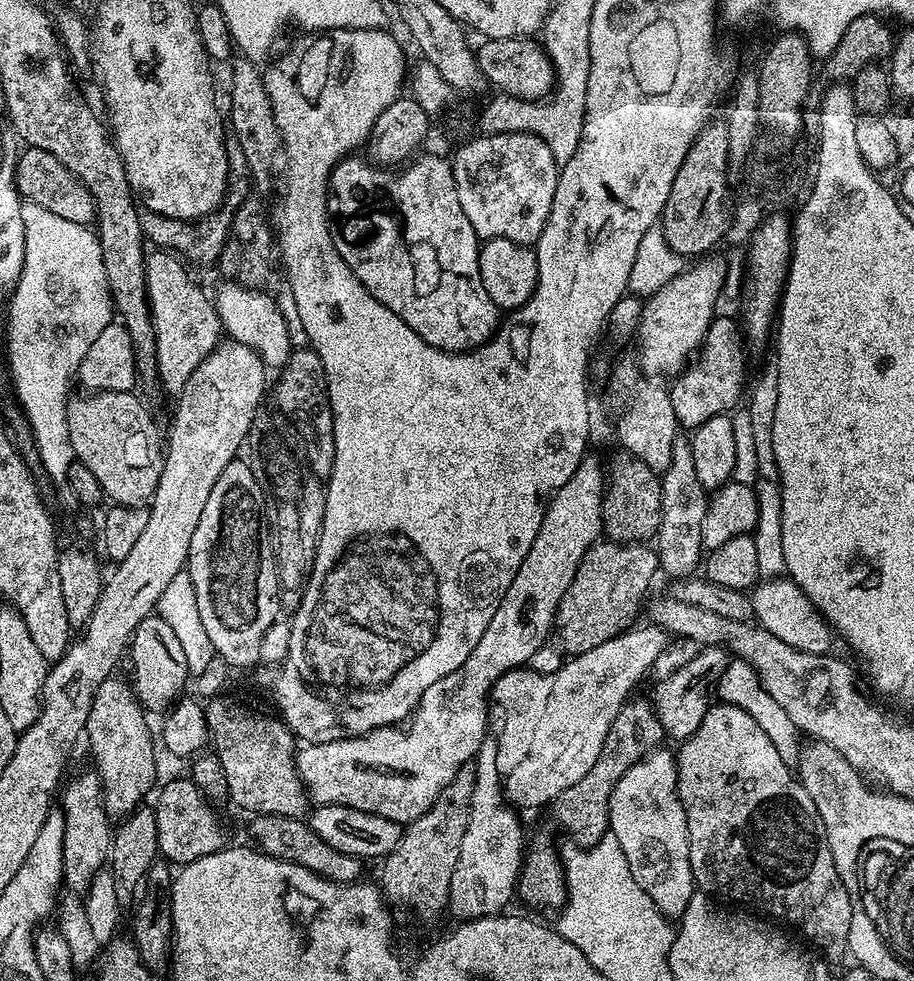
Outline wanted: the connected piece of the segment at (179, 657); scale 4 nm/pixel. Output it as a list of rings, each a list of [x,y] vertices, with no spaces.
[[[158,614],[147,616],[137,626],[135,634],[130,641],[130,660],[136,677],[131,677],[130,683],[136,690],[136,699],[145,710],[145,713],[167,713],[168,709],[176,703],[184,683],[190,680],[186,666],[186,653],[174,635],[174,629]]]

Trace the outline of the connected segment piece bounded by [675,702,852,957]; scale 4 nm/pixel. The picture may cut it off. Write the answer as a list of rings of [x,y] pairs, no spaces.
[[[716,702],[709,707],[706,718],[702,718],[702,726],[679,748],[680,752],[675,753],[676,786],[689,826],[689,862],[695,887],[707,892],[709,897],[759,910],[773,921],[789,920],[797,924],[809,940],[807,943],[817,944],[825,957],[845,955],[852,903],[834,866],[826,826],[818,814],[818,806],[814,806],[814,798],[806,794],[803,784],[782,760],[765,731],[746,710]]]

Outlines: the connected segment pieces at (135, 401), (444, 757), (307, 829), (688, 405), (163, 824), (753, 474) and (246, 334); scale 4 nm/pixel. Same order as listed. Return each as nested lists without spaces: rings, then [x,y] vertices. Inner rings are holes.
[[[135,391],[130,392],[93,392],[91,394],[73,395],[68,401],[66,422],[70,426],[70,446],[73,457],[98,478],[105,497],[113,505],[126,508],[139,508],[151,501],[156,493],[158,478],[164,465],[165,445],[162,443],[162,428],[156,425],[148,408],[136,397]]]
[[[592,454],[585,455],[578,470],[574,470],[570,482],[556,489],[547,501],[538,538],[534,538],[530,554],[526,554],[522,566],[518,566],[514,582],[510,582],[498,610],[494,610],[494,618],[490,618],[490,626],[486,626],[482,638],[478,638],[478,646],[470,650],[470,658],[466,658],[458,670],[446,674],[446,678],[438,678],[434,686],[420,695],[420,703],[407,721],[408,729],[404,729],[404,726],[385,726],[367,732],[364,736],[351,736],[349,740],[335,740],[325,744],[305,743],[297,751],[296,769],[300,781],[317,805],[350,806],[354,810],[366,810],[366,814],[378,814],[378,818],[407,826],[422,818],[422,814],[434,806],[434,798],[438,798],[438,794],[442,794],[442,790],[454,782],[454,774],[458,774],[463,764],[475,761],[477,752],[486,742],[487,736],[484,735],[488,732],[490,693],[494,682],[498,682],[498,678],[502,678],[502,674],[511,668],[525,667],[538,649],[545,647],[547,640],[544,639],[547,638],[548,631],[553,631],[556,611],[560,608],[570,582],[574,582],[582,558],[601,539],[604,530],[605,487],[605,465],[599,464]]]
[[[253,815],[252,836],[255,847],[266,856],[273,856],[286,862],[294,862],[298,866],[306,866],[311,872],[325,876],[328,880],[337,880],[339,884],[350,884],[361,879],[361,857],[342,854],[342,850],[334,850],[334,846],[326,846],[318,834],[303,819],[295,816],[261,816]]]
[[[723,314],[713,319],[712,325],[708,327],[708,337],[700,345],[698,359],[687,373],[684,400],[676,398],[672,401],[676,422],[681,429],[691,430],[702,426],[702,422],[707,422],[709,418],[731,413],[740,404],[740,395],[745,395],[744,379],[748,376],[748,362],[744,354],[746,341],[743,327],[733,320]]]
[[[191,779],[166,783],[154,801],[154,807],[160,853],[165,861],[176,866],[192,864],[198,858],[209,856],[223,847],[224,832],[212,810],[213,805]]]
[[[746,408],[737,409],[732,416],[734,422],[735,474],[733,479],[740,483],[753,485],[758,502],[758,520],[752,537],[757,547],[760,575],[763,579],[777,579],[786,574],[782,545],[782,500],[779,483],[760,477],[756,455],[753,423]]]
[[[224,282],[224,285],[214,292],[214,303],[223,331],[231,339],[254,349],[262,358],[265,369],[280,370],[294,351],[294,345],[286,326],[286,318],[280,312],[279,303],[273,297],[271,300],[266,293],[267,291],[259,288]]]

